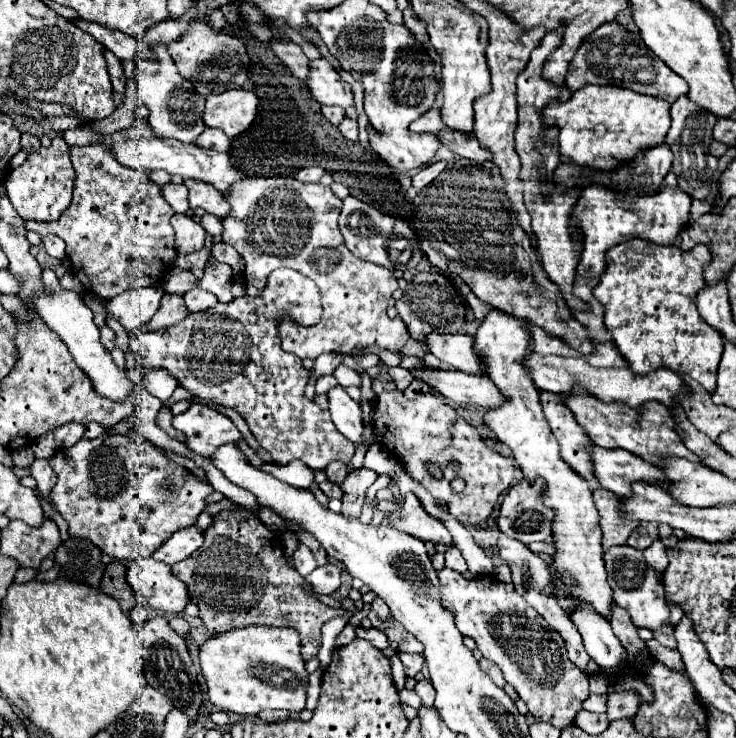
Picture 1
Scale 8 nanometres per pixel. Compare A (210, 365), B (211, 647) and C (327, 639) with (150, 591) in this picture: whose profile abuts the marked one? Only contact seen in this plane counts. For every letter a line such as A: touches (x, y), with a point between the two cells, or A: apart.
A: apart
B: apart
C: touches (181, 581)

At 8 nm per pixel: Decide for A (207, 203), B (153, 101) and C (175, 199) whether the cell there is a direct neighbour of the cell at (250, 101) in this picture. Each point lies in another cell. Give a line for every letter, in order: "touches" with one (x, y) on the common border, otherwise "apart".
A: apart
B: touches (203, 112)
C: apart

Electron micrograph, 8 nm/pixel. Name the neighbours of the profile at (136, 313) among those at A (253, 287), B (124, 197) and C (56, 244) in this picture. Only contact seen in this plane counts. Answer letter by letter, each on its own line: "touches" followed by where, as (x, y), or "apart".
A: apart
B: touches (132, 289)
C: apart

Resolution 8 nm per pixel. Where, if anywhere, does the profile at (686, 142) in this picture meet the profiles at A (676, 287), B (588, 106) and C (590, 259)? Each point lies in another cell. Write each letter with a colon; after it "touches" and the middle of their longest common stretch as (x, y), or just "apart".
A: apart
B: touches (670, 122)
C: touches (685, 192)

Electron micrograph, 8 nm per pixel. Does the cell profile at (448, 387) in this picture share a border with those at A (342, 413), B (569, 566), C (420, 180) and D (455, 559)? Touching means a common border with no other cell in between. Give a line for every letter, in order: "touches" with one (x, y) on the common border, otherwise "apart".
A: apart
B: touches (499, 391)
C: apart
D: apart

